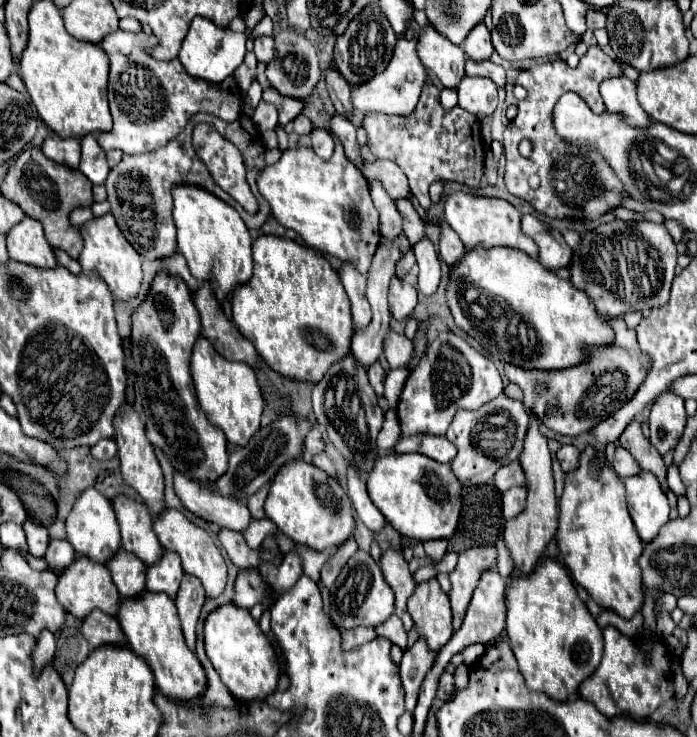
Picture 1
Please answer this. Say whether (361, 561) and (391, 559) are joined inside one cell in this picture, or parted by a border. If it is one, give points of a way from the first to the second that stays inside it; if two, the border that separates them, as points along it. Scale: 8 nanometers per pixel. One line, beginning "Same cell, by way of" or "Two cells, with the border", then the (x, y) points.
Two cells, with the border (379, 563), (380, 568), (382, 569), (384, 580), (386, 580), (386, 582), (390, 585), (390, 588), (392, 588), (393, 593), (395, 594), (394, 613)

